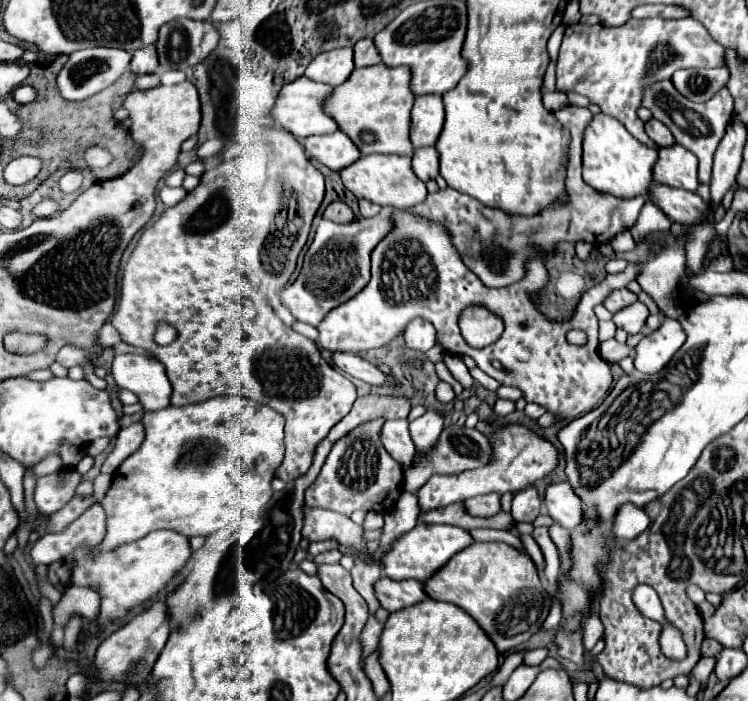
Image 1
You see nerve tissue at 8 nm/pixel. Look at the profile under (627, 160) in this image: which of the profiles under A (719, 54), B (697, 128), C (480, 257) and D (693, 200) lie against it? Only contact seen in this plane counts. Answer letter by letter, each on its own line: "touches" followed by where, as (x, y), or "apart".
A: touches (628, 130)
B: apart
C: touches (589, 184)
D: touches (648, 188)

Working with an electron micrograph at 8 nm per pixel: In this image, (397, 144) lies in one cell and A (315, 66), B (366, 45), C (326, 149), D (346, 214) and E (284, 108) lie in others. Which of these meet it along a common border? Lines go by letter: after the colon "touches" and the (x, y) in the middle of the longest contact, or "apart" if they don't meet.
A: touches (345, 79)
B: touches (367, 66)
C: touches (351, 140)
D: apart
E: touches (327, 114)

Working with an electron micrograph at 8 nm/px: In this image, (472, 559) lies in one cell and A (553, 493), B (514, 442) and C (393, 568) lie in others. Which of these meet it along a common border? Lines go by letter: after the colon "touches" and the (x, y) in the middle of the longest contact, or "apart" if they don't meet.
A: apart
B: apart
C: touches (448, 560)

